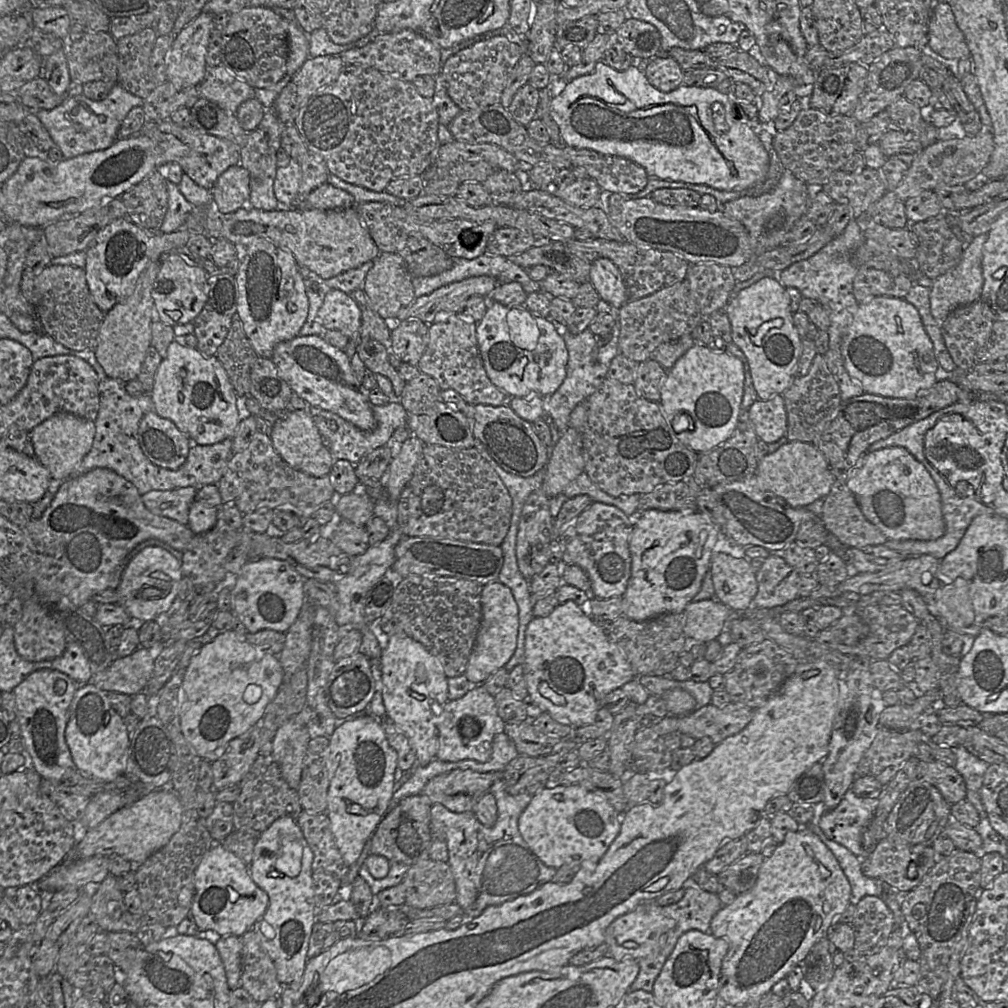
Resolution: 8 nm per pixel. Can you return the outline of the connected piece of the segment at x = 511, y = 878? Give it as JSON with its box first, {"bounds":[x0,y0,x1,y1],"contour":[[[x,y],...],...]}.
{"bounds":[430,779,556,920],"contour":[[[497,779],[490,787],[497,805],[497,821],[491,827],[484,826],[473,812],[455,813],[442,804],[432,804],[430,810],[430,830],[433,838],[444,840],[448,849],[448,864],[456,886],[457,903],[464,911],[465,920],[472,920],[492,905],[513,900],[529,894],[546,882],[552,881],[556,869],[546,866],[529,848],[518,829],[518,819],[528,806],[532,796],[528,794],[510,795],[505,790],[502,779]]]}

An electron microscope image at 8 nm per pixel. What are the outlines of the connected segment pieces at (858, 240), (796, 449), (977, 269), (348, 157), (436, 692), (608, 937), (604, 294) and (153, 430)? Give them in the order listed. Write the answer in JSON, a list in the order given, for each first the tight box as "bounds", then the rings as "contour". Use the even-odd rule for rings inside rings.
[{"bounds":[778,219,866,401],"contour":[[[851,219],[839,236],[834,237],[813,256],[791,264],[778,275],[778,281],[783,287],[796,288],[802,297],[813,300],[827,311],[829,316],[829,328],[827,330],[829,344],[827,352],[822,356],[829,372],[839,385],[842,401],[864,394],[861,385],[845,369],[842,356],[842,343],[845,333],[854,320],[854,315],[858,309],[858,302],[853,294],[853,280],[858,268],[852,265],[851,257],[857,247],[865,240],[863,235],[864,222],[866,221]]]},{"bounds":[755,441,836,508],"contour":[[[789,441],[776,451],[768,452],[758,461],[755,474],[762,490],[782,498],[793,508],[805,508],[824,499],[836,480],[822,452],[814,445],[801,441]]]},{"bounds":[930,233,987,321],"contour":[[[987,233],[974,236],[972,241],[964,247],[957,265],[933,280],[930,287],[930,311],[936,320],[943,321],[956,307],[980,298],[984,283],[982,272],[983,245],[986,240]]]},{"bounds":[292,65,441,192],"contour":[[[345,65],[332,84],[317,91],[301,106],[292,124],[297,128],[308,151],[321,157],[331,174],[348,183],[376,192],[384,191],[393,179],[423,175],[435,161],[435,151],[441,145],[438,139],[439,116],[432,99],[420,95],[412,82],[404,81],[369,66]]]},{"bounds":[380,634,448,766],"contour":[[[406,634],[391,635],[387,647],[382,650],[380,658],[382,674],[382,697],[387,717],[403,732],[416,753],[417,765],[425,766],[436,758],[439,746],[437,720],[433,711],[448,701],[448,677],[445,675],[438,659],[420,642]]]},{"bounds":[604,900,675,961],"contour":[[[655,900],[641,901],[634,909],[614,919],[606,928],[604,942],[607,945],[607,955],[615,961],[622,961],[626,958],[637,960],[656,954],[660,937],[675,924],[674,919],[663,915],[662,906]]]},{"bounds":[589,258,631,310],"contour":[[[598,258],[591,262],[589,282],[593,284],[600,298],[617,310],[626,302],[631,302],[627,299],[627,290],[618,267],[609,259]]]},{"bounds":[139,408,192,469],"contour":[[[153,408],[145,413],[140,422],[139,442],[152,462],[170,469],[185,463],[192,446],[188,435]]]}]

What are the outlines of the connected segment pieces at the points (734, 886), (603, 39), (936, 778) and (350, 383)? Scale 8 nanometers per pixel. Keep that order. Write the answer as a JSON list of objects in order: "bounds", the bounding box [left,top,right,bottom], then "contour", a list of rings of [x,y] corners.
[{"bounds":[717,852,764,895],"contour":[[[747,852],[741,858],[725,867],[717,874],[718,881],[735,895],[751,889],[764,857],[760,853]]]},{"bounds":[565,32,616,81],"contour":[[[598,32],[594,39],[582,50],[581,61],[565,71],[565,81],[588,75],[595,69],[596,63],[602,61],[605,51],[616,42],[615,32]]]},{"bounds":[920,761,966,804],"contour":[[[920,761],[920,776],[935,786],[949,804],[966,799],[966,784],[962,775],[952,766],[938,761]]]},{"bounds":[272,335,377,431],"contour":[[[319,335],[299,336],[278,342],[272,361],[291,390],[311,406],[337,414],[361,430],[371,431],[377,426],[366,391],[354,377],[350,359],[344,350],[327,343]]]}]

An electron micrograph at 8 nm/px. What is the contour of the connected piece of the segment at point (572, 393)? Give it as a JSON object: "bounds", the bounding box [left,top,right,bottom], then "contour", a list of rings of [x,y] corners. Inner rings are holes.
{"bounds":[543,321,619,434],"contour":[[[553,321],[557,332],[563,337],[568,351],[566,377],[561,386],[551,395],[543,397],[543,409],[551,418],[560,434],[569,428],[569,418],[573,409],[593,394],[601,383],[607,378],[608,368],[614,357],[619,354],[619,324],[616,322],[608,344],[598,346],[596,335],[589,329],[580,334],[571,334],[565,325]]]}

